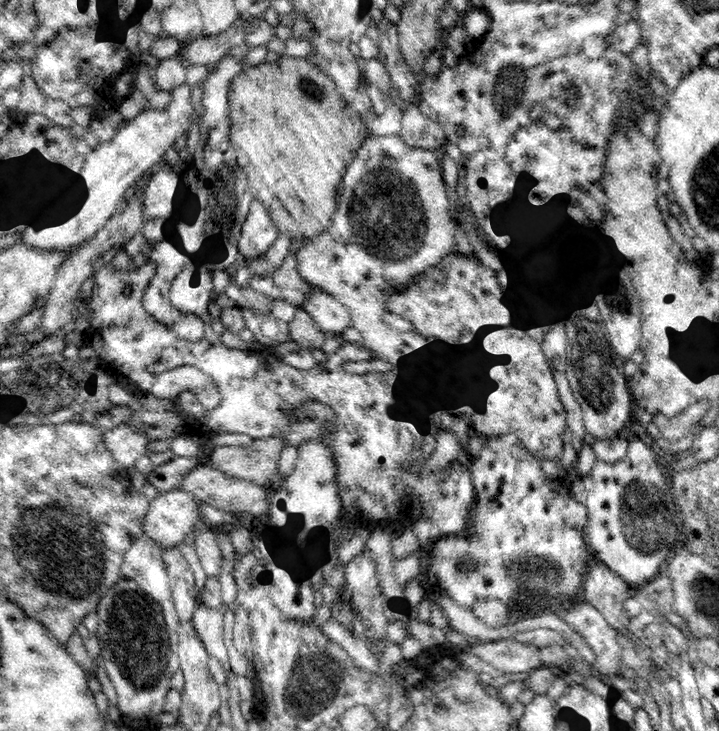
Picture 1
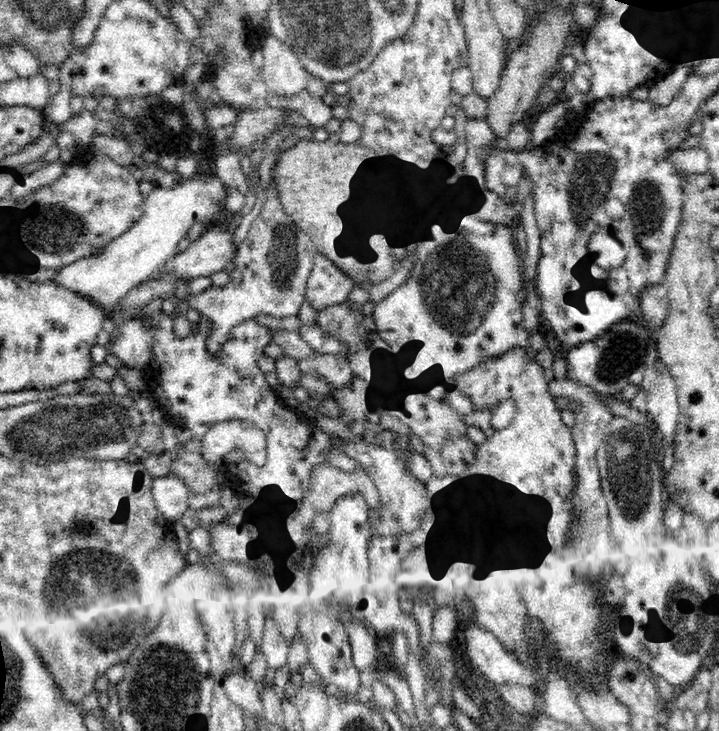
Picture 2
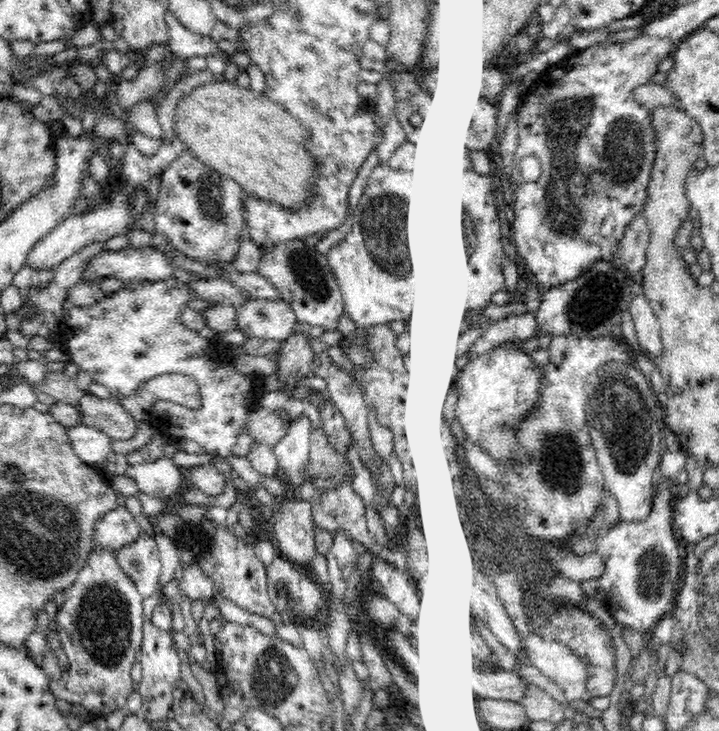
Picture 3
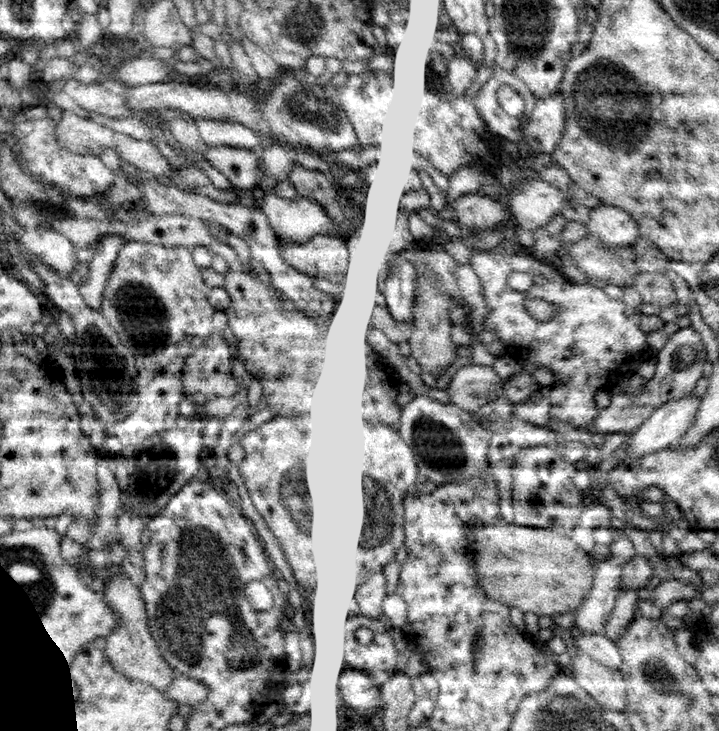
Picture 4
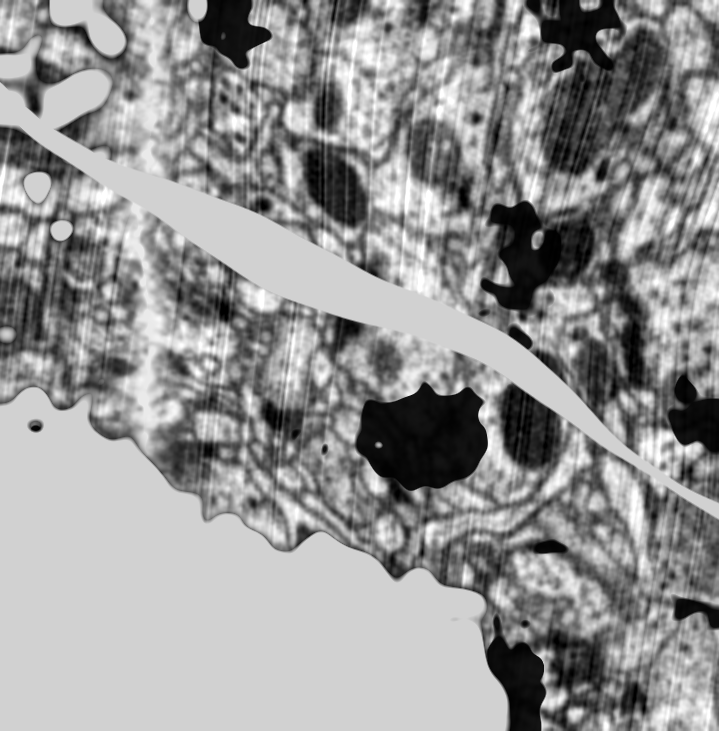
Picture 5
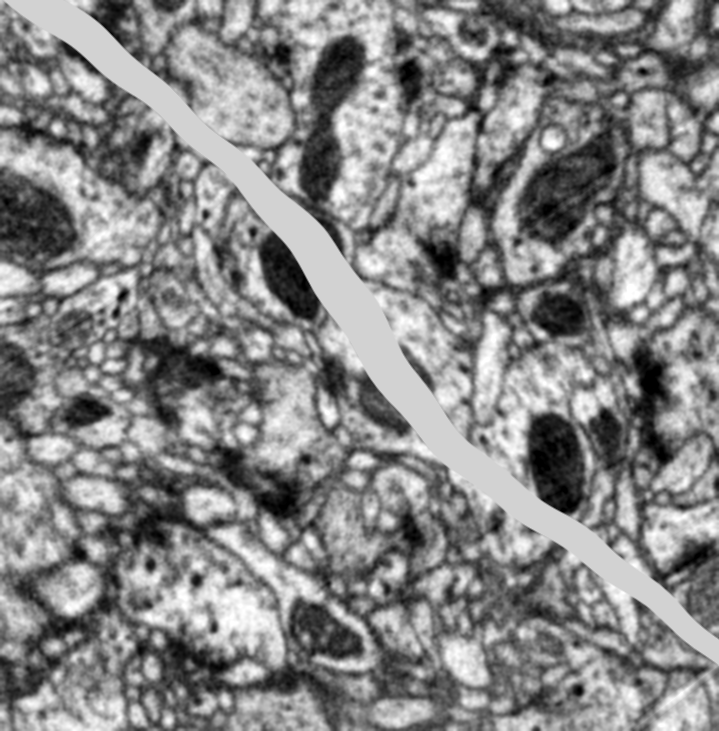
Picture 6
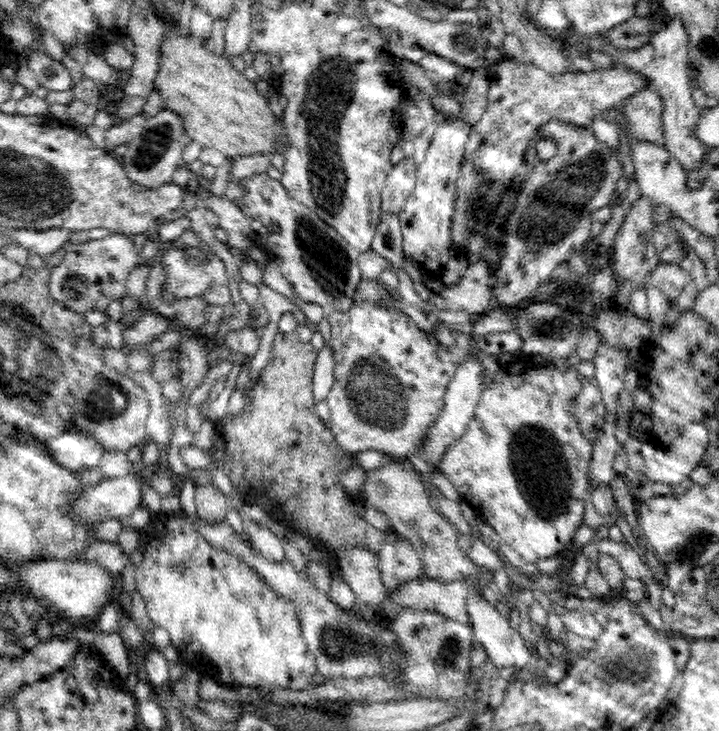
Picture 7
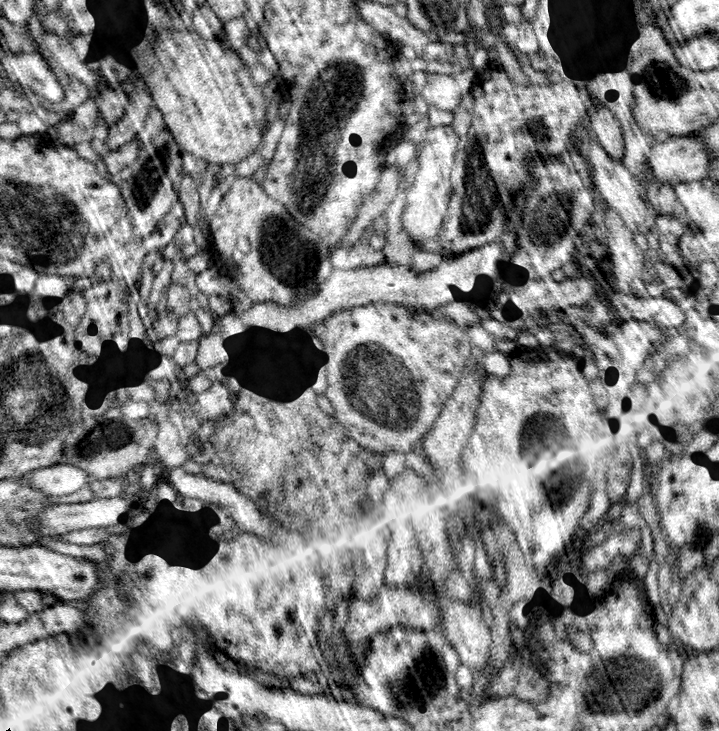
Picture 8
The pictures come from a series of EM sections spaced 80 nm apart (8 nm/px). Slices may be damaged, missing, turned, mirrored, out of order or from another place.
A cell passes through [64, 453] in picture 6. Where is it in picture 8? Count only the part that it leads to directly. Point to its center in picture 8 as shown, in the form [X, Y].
[61, 480]

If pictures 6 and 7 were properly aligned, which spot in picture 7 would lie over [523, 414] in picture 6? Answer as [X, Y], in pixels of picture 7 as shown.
[500, 424]

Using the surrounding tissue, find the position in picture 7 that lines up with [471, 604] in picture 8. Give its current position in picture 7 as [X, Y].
[481, 592]

